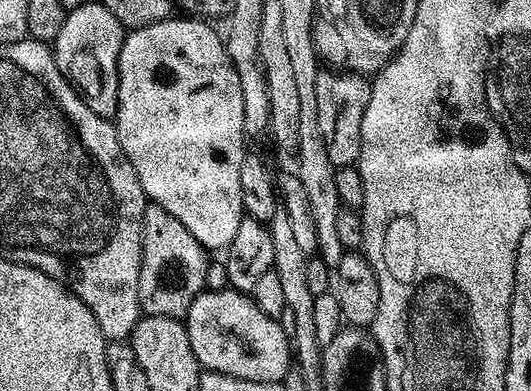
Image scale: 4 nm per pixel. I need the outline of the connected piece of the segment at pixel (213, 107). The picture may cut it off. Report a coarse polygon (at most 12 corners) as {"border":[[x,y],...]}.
{"border":[[205,22],[130,31],[113,125],[154,205],[208,252],[245,216],[241,82]]}

